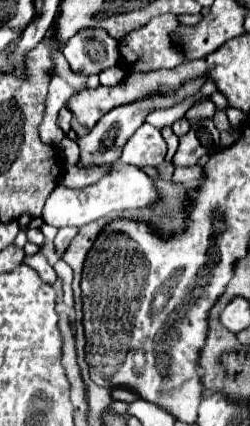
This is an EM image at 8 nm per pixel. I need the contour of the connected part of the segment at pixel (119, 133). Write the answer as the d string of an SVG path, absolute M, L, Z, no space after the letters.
M197 78L197 80L189 80L185 82L173 96L151 96L151 98L145 98L145 100L139 100L139 102L133 102L133 104L125 104L125 106L119 106L119 108L113 108L109 114L105 114L97 124L95 128L77 138L77 144L81 148L81 158L79 158L79 166L81 168L93 168L93 166L107 166L107 164L113 164L119 160L121 156L121 150L125 146L125 142L131 138L131 134L145 122L145 116L157 108L171 108L175 106L177 102L181 102L183 98L187 98L189 94L195 94L201 86L203 86L203 78Z

